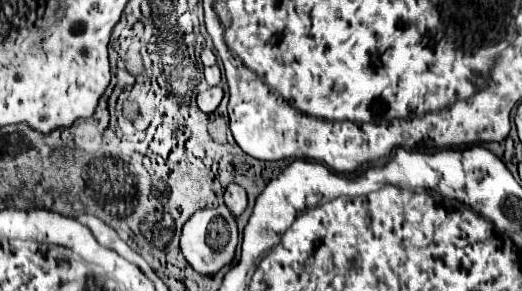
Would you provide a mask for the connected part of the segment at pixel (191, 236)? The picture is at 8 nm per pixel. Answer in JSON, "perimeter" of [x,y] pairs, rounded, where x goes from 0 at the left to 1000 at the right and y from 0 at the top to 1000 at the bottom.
{"perimeter":[[[423,704],[408,718],[377,725],[354,773],[347,801],[347,869],[358,911],[381,945],[412,945],[431,911],[443,911],[454,856],[454,773],[443,725]]]}

